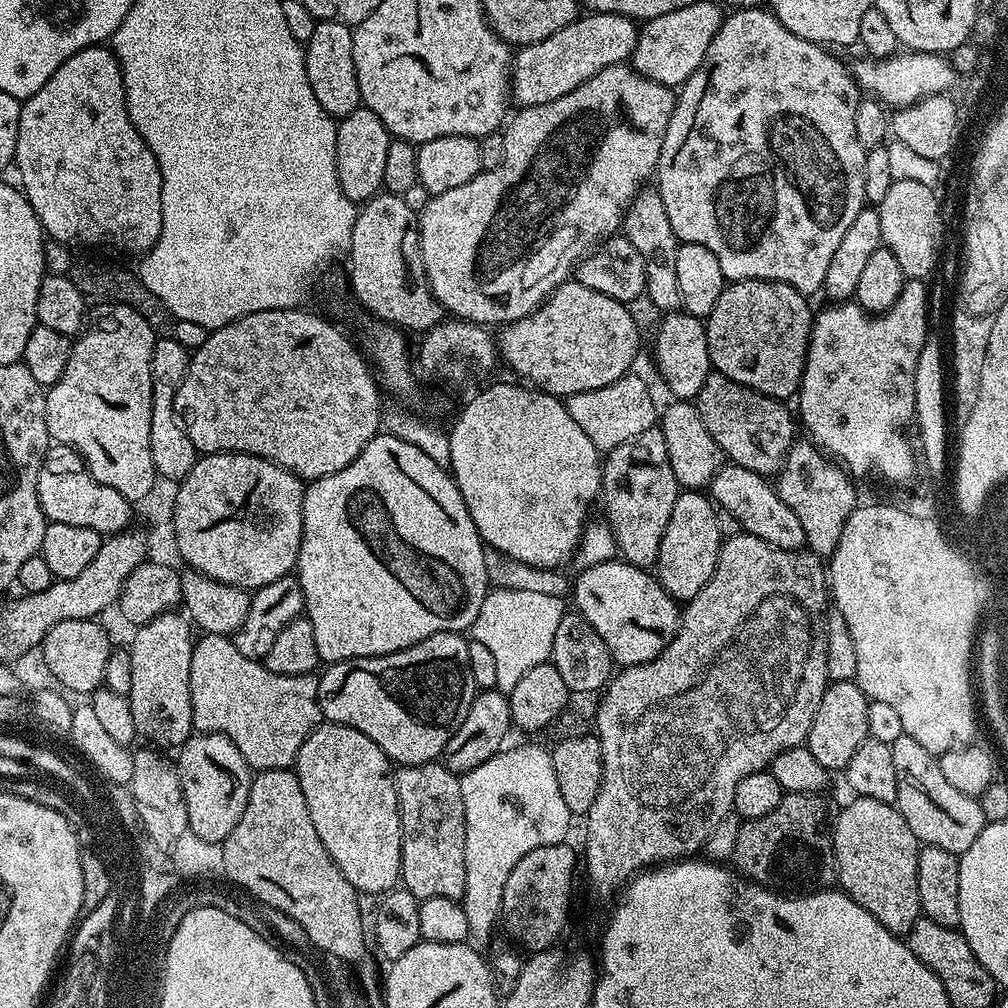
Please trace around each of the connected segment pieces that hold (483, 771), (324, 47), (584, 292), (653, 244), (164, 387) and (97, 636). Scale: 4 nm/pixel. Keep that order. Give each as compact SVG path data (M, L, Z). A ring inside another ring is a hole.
M536 744L501 749L482 765L463 773L460 785L466 822L466 890L462 903L466 910L468 935L480 945L491 938L496 924L498 928L501 923L502 890L506 890L506 878L510 878L510 870L514 870L514 866L518 866L526 854L542 846L565 843L567 836L564 835L574 820L574 814L558 791L558 777L554 774L551 751L547 747L539 748Z
M321 20L316 25L310 42L304 45L306 78L310 78L310 90L318 98L318 106L334 118L343 118L361 107L358 74L354 70L354 42L352 28L340 20Z
M569 278L529 316L503 325L501 332L504 333L498 336L499 359L503 363L505 360L521 376L517 376L521 381L552 396L567 398L610 386L633 371L632 363L640 352L640 328L628 308L631 307L625 301L606 298L606 294L598 294L598 290L590 290L590 286L582 286L576 279Z
M645 186L636 193L632 205L624 211L622 234L634 245L634 250L642 254L642 262L646 262L646 300L654 307L661 308L661 313L677 311L682 305L682 294L678 290L678 273L674 265L681 243L670 226L666 205L655 187Z
M171 338L157 339L154 358L150 362L150 382L152 383L152 409L150 410L150 458L154 458L154 470L161 481L185 480L196 465L198 453L194 442L186 434L174 410L176 388L182 386L182 378L188 369L189 349L183 348Z
M95 619L58 622L58 626L51 628L44 636L44 664L52 671L53 678L57 680L55 683L69 693L91 694L104 683L106 662L114 651L114 644L108 641L107 630L96 623L100 622Z

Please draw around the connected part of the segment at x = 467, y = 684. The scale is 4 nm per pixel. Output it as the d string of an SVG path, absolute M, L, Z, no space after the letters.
M439 632L414 646L391 652L385 656L360 656L356 660L337 660L329 663L319 673L318 679L320 682L320 710L323 719L334 724L345 724L366 734L366 738L373 740L386 753L389 760L400 766L431 764L437 758L443 757L446 742L450 742L450 738L456 733L458 726L462 726L462 722L468 717L468 711L472 709L472 699L475 698L478 691L474 682L474 674L470 674L468 640L459 632Z

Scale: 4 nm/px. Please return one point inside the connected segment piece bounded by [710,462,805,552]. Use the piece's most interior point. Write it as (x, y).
(757, 506)

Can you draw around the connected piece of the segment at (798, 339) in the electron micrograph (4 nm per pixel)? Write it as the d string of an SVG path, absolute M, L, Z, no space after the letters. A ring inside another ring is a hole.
M738 280L729 283L718 298L718 306L714 306L712 313L706 317L711 367L726 378L776 400L787 401L788 396L795 397L800 390L808 340L812 336L814 308L808 304L811 304L809 297L777 280Z

